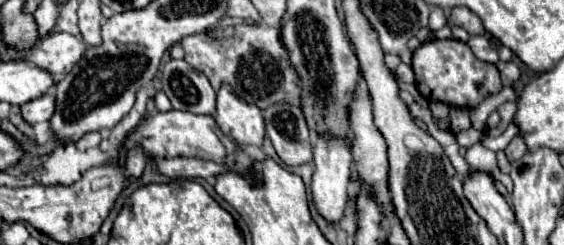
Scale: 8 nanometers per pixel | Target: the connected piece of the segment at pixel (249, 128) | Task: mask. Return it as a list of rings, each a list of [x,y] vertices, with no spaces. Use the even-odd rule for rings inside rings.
[[[228,85],[218,91],[218,107],[214,113],[218,127],[240,145],[264,143],[264,117],[256,105],[240,101]]]

